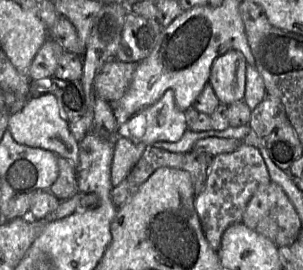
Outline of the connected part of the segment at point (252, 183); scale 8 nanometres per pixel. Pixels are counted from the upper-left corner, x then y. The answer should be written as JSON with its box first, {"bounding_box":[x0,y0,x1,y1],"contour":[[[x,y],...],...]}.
{"bounding_box":[194,142,271,250],"contour":[[[243,142],[231,153],[213,156],[204,188],[196,195],[194,206],[204,236],[218,250],[224,231],[234,223],[242,223],[246,205],[259,186],[271,182],[267,166],[257,147]]]}

